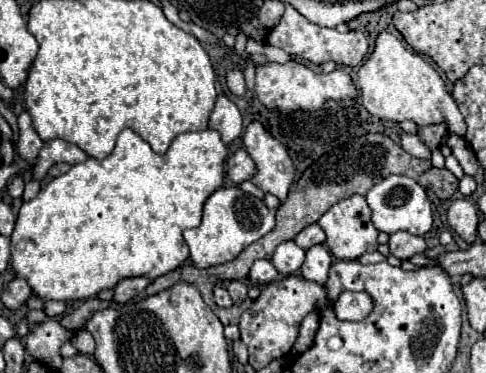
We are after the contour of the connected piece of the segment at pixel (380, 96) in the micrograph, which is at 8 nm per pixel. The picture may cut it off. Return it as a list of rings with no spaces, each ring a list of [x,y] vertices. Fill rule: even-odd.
[[[381,32],[375,40],[375,50],[359,68],[359,88],[363,106],[377,118],[389,122],[413,120],[417,126],[447,122],[449,132],[465,132],[467,124],[461,116],[451,92],[437,70],[415,50],[407,48],[389,32]]]

